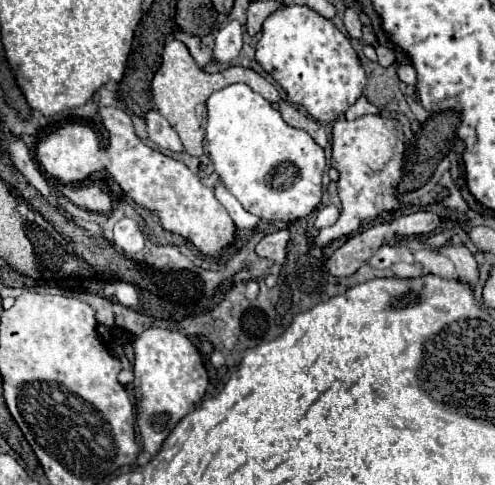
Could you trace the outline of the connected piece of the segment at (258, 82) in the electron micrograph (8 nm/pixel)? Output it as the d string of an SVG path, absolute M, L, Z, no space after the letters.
M173 39L165 45L163 49L163 55L161 55L161 69L155 73L153 81L151 81L151 93L153 93L153 101L155 101L155 107L157 111L173 125L173 129L179 133L181 137L181 143L185 147L185 151L189 155L203 155L203 137L205 137L205 121L207 121L207 109L205 109L205 101L207 101L207 95L211 95L213 91L219 91L231 83L245 83L249 85L255 93L259 93L261 97L265 97L267 101L271 103L277 103L279 105L280 113L293 127L299 127L299 129L305 129L321 147L327 147L327 133L323 129L321 123L317 123L315 119L303 115L292 105L289 105L281 95L279 91L265 79L261 77L259 73L255 73L253 69L245 69L245 67L229 67L221 73L205 73L203 69L199 69L193 61L193 57L189 55L187 47Z

